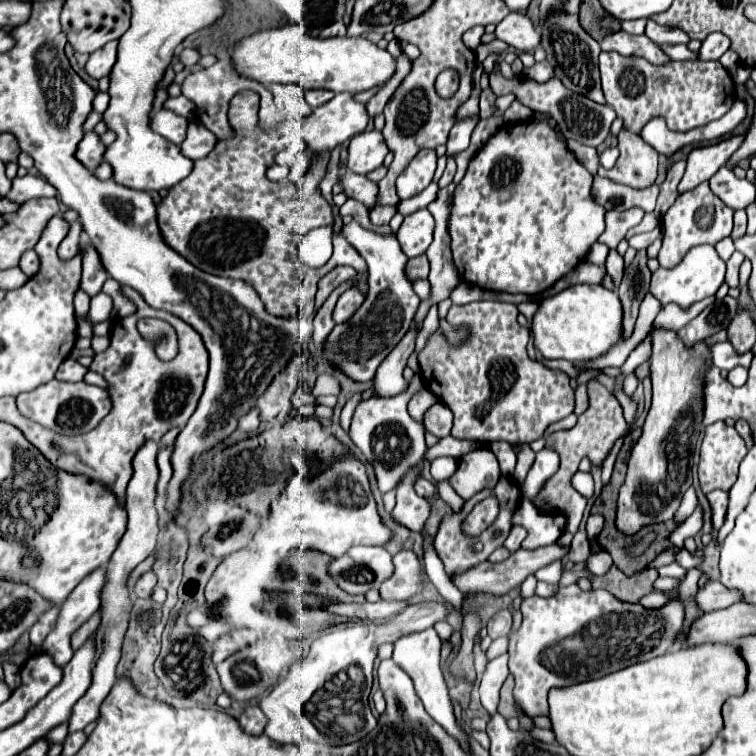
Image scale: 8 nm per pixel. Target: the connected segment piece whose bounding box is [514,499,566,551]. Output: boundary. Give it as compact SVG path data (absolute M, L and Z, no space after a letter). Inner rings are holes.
M524 499L518 507L518 511L514 513L514 519L518 519L518 523L524 523L524 527L528 529L528 537L524 539L524 549L536 549L536 547L544 547L544 545L552 545L558 541L558 537L564 531L564 515L560 511L556 513L540 513L528 499Z

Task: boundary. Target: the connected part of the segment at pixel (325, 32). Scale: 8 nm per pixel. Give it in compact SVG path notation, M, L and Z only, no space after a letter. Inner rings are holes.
M335 21L334 23L328 25L326 29L323 29L320 33L320 37L338 37L346 35L346 25L342 21Z

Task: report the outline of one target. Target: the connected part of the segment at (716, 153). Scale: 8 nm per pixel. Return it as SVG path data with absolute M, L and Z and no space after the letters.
M734 135L724 141L718 141L716 145L698 147L688 155L688 169L678 185L678 191L690 191L698 187L702 181L708 181L720 167L726 165L726 161L732 157L732 153L742 145L744 135Z

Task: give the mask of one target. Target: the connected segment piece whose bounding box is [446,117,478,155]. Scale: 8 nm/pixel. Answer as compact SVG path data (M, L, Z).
M470 117L466 121L460 121L452 127L450 131L450 137L448 137L448 143L446 143L446 155L456 155L464 149L468 149L470 145L470 135L472 135L472 129L476 127L478 123L478 117Z

